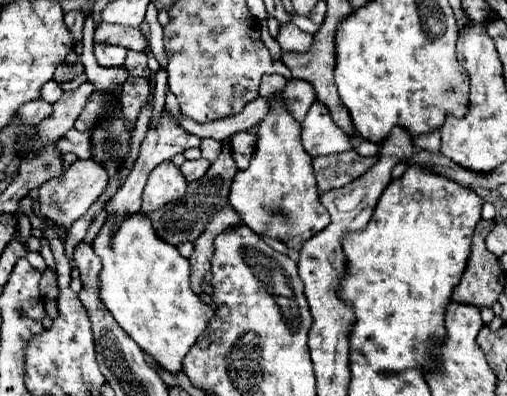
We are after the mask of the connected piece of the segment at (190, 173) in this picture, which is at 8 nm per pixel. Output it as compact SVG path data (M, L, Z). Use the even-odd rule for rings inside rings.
M195 159L195 161L185 161L181 165L183 175L187 177L187 181L197 181L205 175L205 171L209 169L209 161L207 159Z

